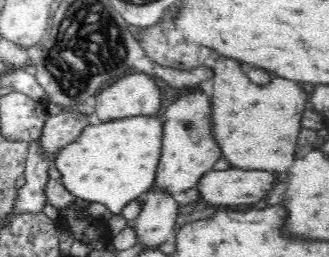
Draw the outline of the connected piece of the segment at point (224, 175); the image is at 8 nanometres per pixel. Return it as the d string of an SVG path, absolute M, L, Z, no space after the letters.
M245 168L207 169L197 183L209 206L236 204L239 207L240 204L257 204L257 200L269 197L275 176L271 172Z

